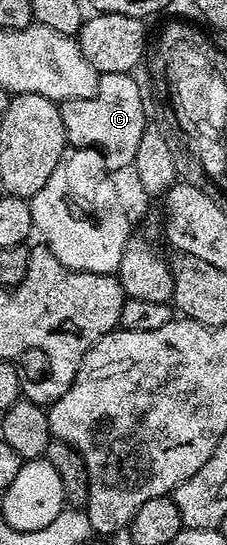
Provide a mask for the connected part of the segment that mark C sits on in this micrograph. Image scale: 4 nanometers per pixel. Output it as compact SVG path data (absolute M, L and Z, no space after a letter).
M133 73L101 75L96 92L92 96L70 98L61 103L67 143L79 150L99 150L106 162L106 169L111 172L122 170L125 166L126 169L133 167L140 136L144 136L144 128L148 125L148 110L146 114L146 106L142 103L142 90L134 77Z

